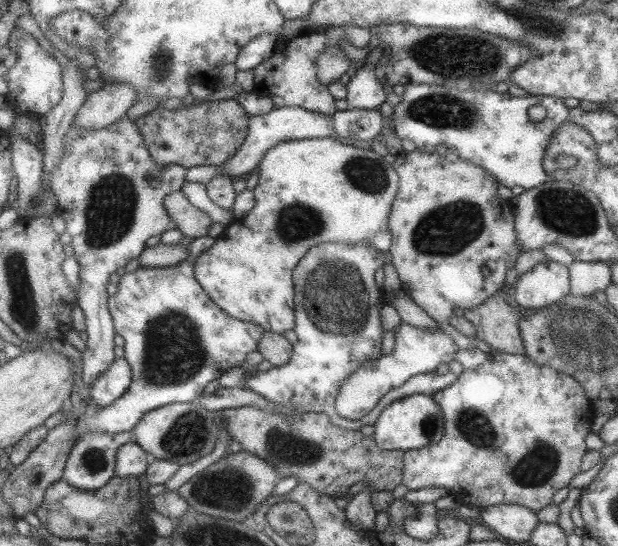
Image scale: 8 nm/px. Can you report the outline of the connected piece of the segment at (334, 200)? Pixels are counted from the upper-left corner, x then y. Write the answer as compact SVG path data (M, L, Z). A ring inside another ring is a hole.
M310 138L301 140L285 140L283 142L277 142L275 146L267 149L267 152L263 155L263 158L259 160L257 164L258 180L257 184L253 188L254 203L253 208L249 212L245 213L245 216L240 220L233 220L229 223L223 232L217 239L214 240L213 245L206 251L199 254L194 260L194 277L197 279L197 283L201 285L205 294L221 308L227 315L242 320L245 322L253 322L263 328L264 331L271 331L277 334L282 334L285 330L291 330L294 327L294 310L293 310L293 281L292 270L297 264L300 258L303 258L303 254L315 246L315 244L321 244L321 242L331 242L333 246L339 245L353 247L355 244L364 243L370 245L379 250L382 253L386 253L391 245L391 236L389 229L387 229L387 212L391 208L391 202L397 194L398 188L398 174L395 172L392 164L385 162L382 156L377 155L370 149L362 149L353 147L353 145L342 144L339 140L333 138Z

